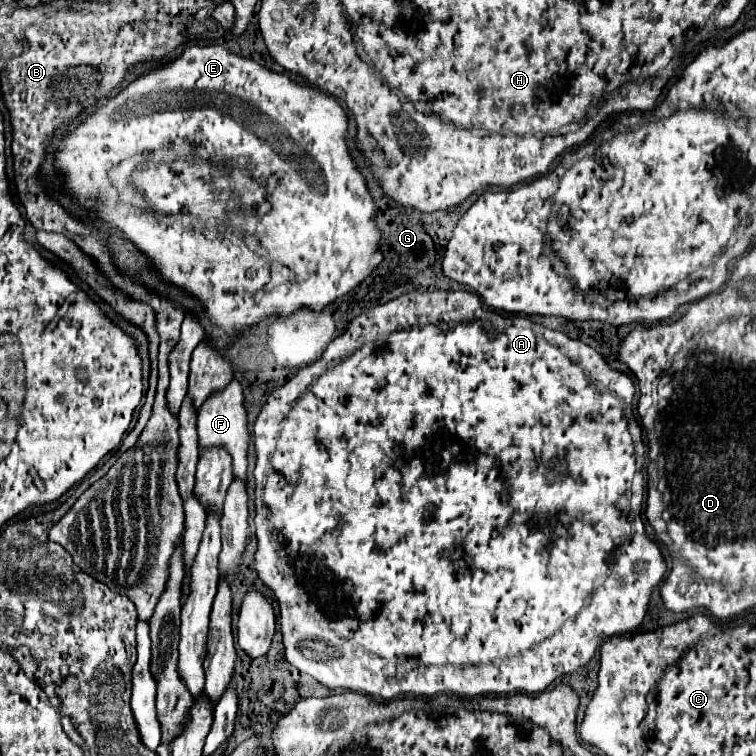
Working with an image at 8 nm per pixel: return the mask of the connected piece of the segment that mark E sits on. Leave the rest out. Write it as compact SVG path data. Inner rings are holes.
M195 44L185 48L175 62L137 78L127 90L119 92L79 124L55 152L55 166L65 174L65 192L77 198L79 204L97 210L101 220L127 234L127 238L153 260L155 270L165 280L189 290L205 304L209 318L221 328L221 332L235 334L257 324L255 312L247 312L249 298L243 294L263 288L258 286L257 256L245 242L249 232L243 228L231 228L229 224L197 232L185 224L159 224L159 214L151 212L151 208L119 206L117 196L111 192L107 182L107 172L127 158L149 158L157 150L173 148L173 138L185 138L193 154L207 154L215 164L221 164L227 170L237 168L261 186L265 186L277 170L283 170L283 196L273 196L271 212L259 218L253 236L271 262L279 260L289 270L289 278L283 282L283 314L291 314L301 306L321 310L365 280L383 260L383 254L379 252L375 204L363 176L357 172L347 152L347 116L333 97L321 90L301 86L283 74L273 74L253 60L231 54L223 46ZM279 108L283 124L271 124L271 120L279 120Z

